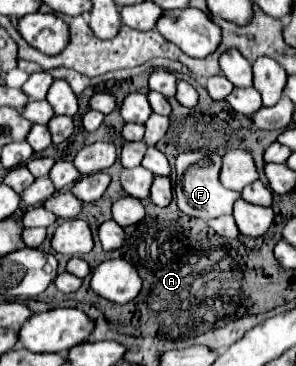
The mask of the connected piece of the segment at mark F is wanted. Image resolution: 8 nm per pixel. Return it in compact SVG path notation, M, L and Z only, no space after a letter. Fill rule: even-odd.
M183 152L181 156L177 156L175 196L177 196L177 206L183 214L193 216L193 218L201 218L201 220L211 220L211 218L219 218L223 214L233 212L233 204L241 198L241 194L225 188L219 182L219 172L221 172L221 156L219 154Z

